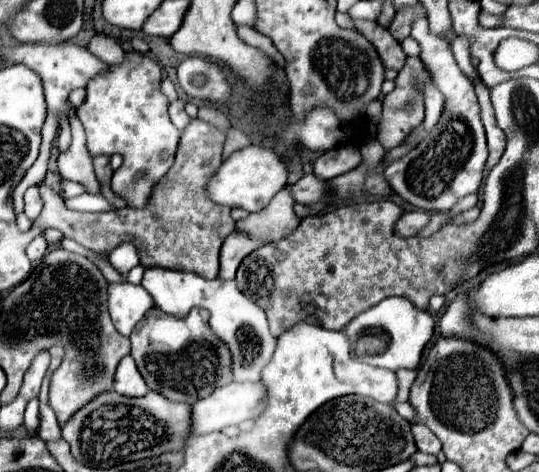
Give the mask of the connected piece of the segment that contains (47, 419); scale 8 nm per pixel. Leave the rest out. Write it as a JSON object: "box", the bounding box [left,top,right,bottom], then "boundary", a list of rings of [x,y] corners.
{"box":[39,378,61,442],"boundary":[[[45,378],[45,384],[41,386],[41,424],[39,424],[39,438],[49,442],[49,440],[57,440],[61,438],[61,430],[59,430],[59,422],[57,416],[53,412],[53,408],[49,406],[49,378]]]}

